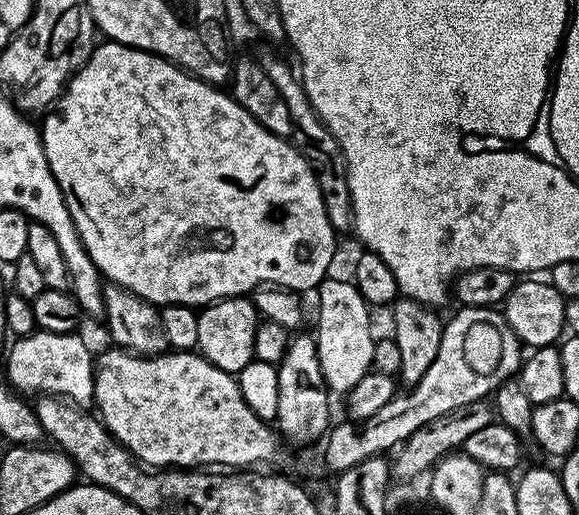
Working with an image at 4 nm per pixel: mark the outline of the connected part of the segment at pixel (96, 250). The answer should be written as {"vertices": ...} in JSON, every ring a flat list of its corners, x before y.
{"vertices":[[105,40,102,43,102,46,101,43,94,45,88,60,69,79,65,93,55,103,55,109,44,115,45,123,39,126,47,164,63,192,63,200,67,200,67,212,71,212,71,220,75,220,75,228,79,228,83,248,87,248,87,256,95,260,95,268,99,268,102,279,114,286,122,286,158,308,204,308,223,298,252,295,258,288,268,286,292,292,316,291,330,273,329,265,337,250,338,235,331,228,331,220,327,220,327,208,323,208,323,196,319,192,313,169,292,141,275,136,263,128,263,124,256,122,251,112,247,112,233,99,232,93,225,91,224,94,221,91,224,89,188,74,174,62,168,62,146,50,136,50,134,46,122,42]]}

